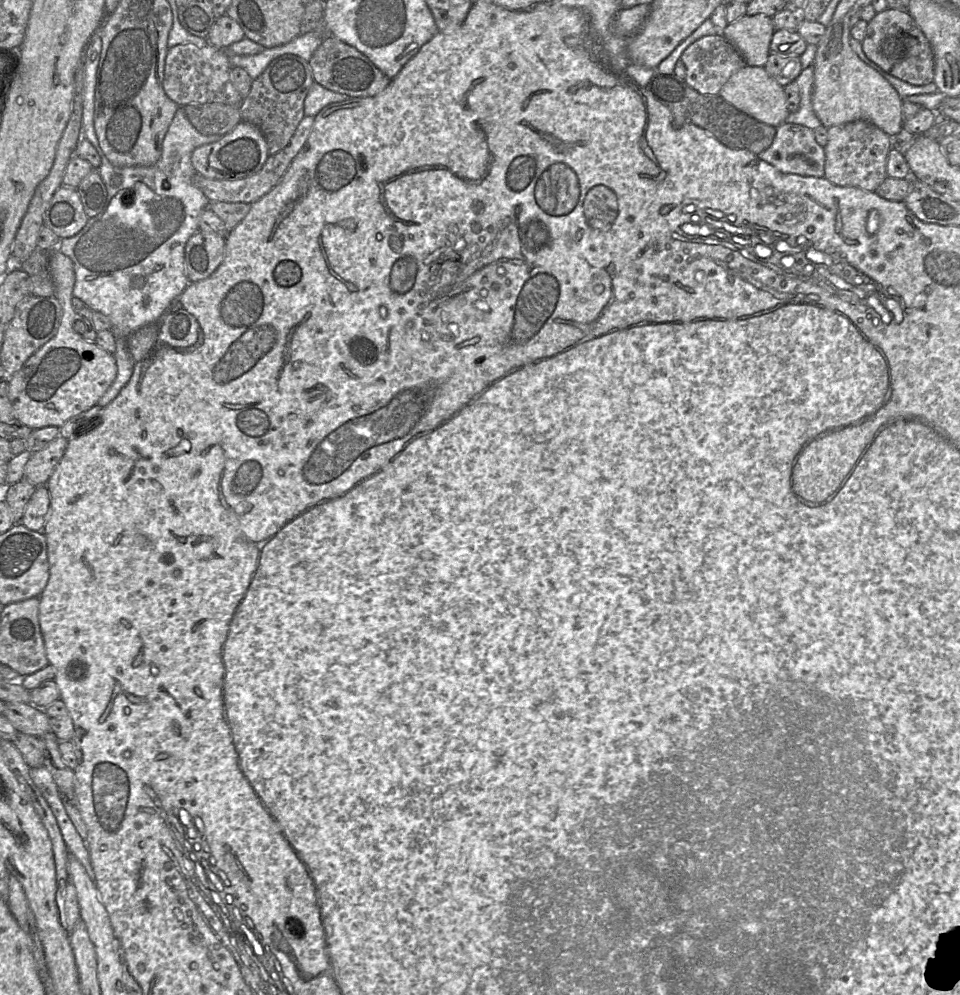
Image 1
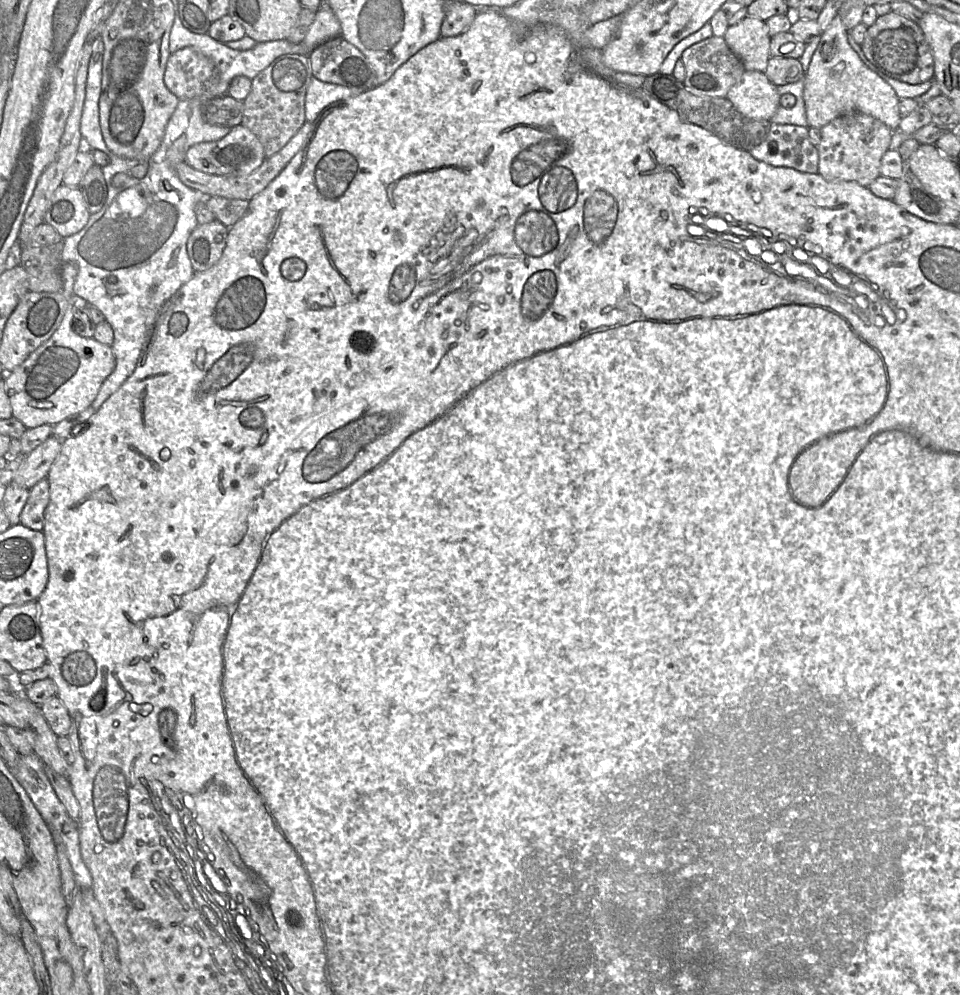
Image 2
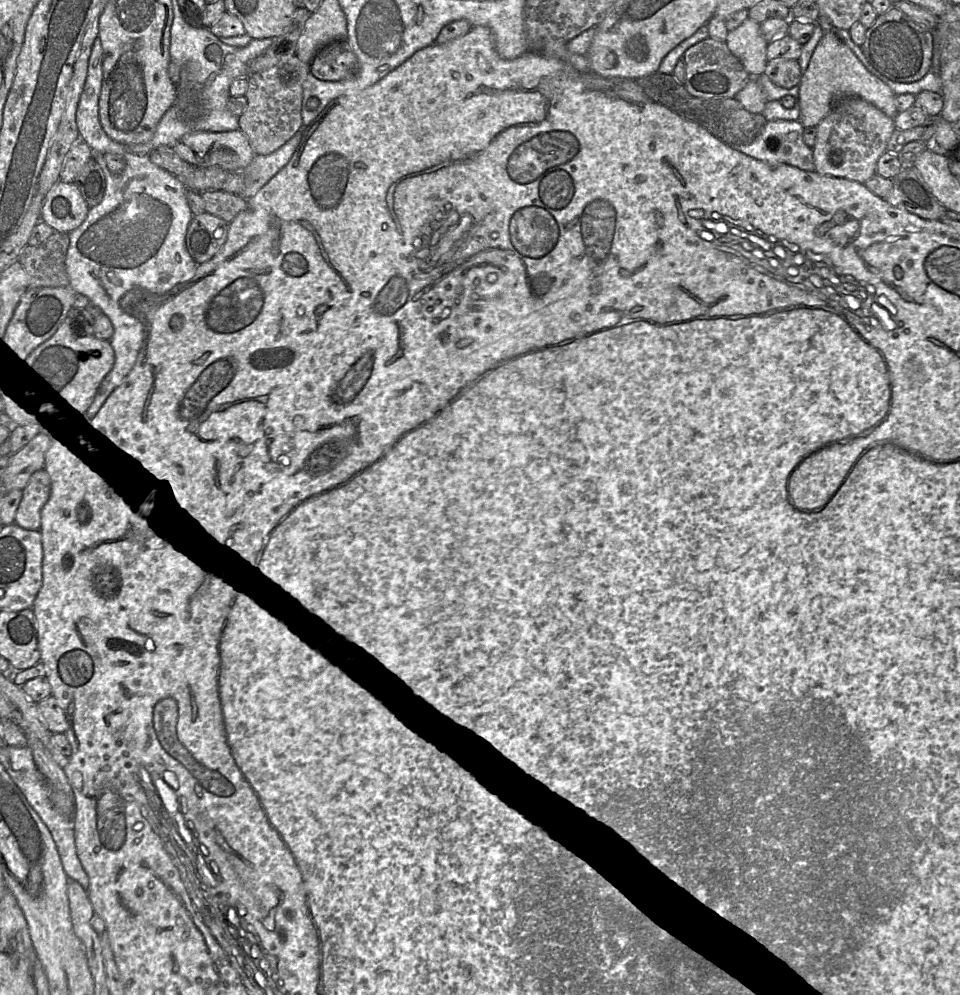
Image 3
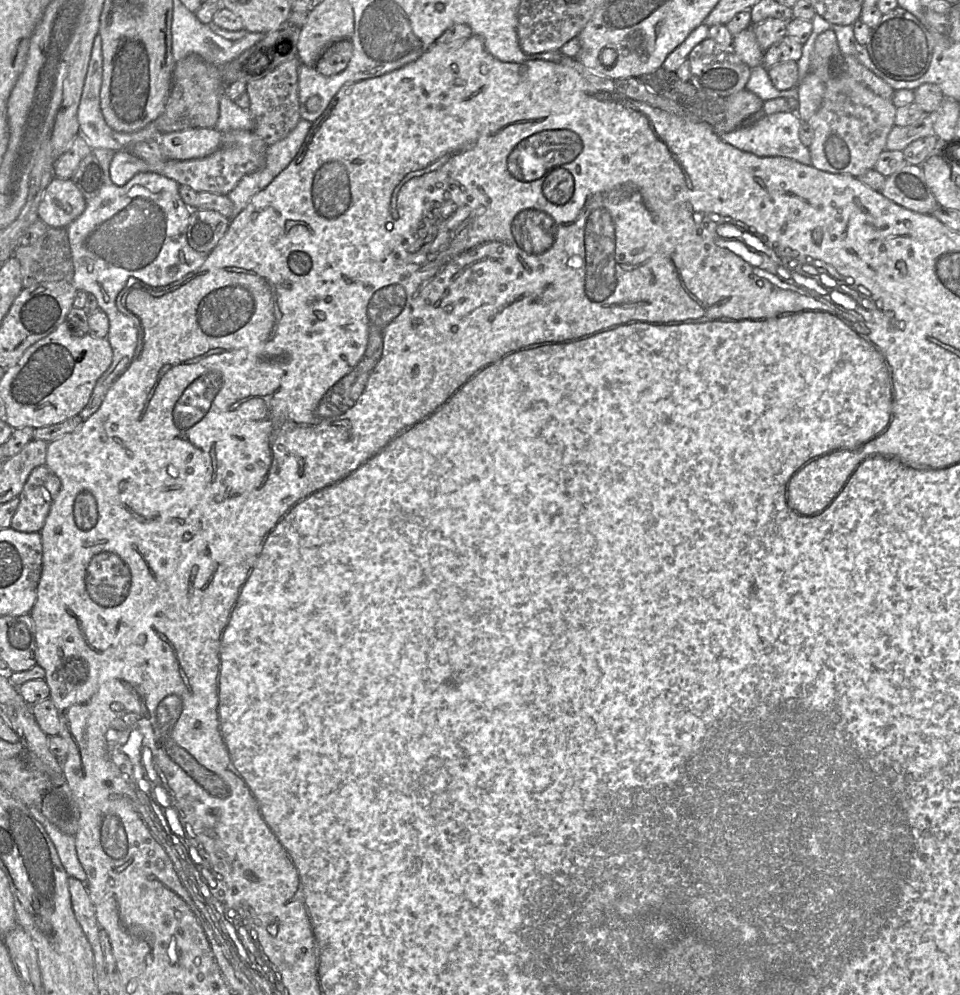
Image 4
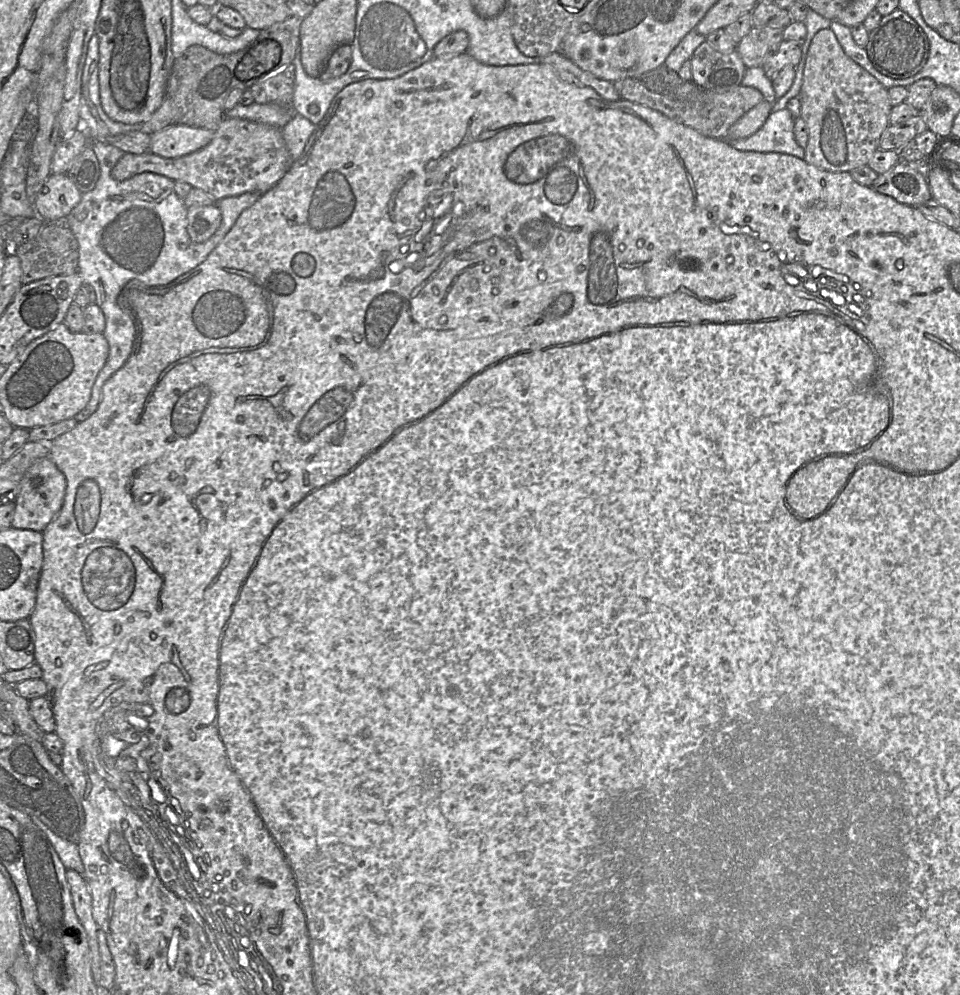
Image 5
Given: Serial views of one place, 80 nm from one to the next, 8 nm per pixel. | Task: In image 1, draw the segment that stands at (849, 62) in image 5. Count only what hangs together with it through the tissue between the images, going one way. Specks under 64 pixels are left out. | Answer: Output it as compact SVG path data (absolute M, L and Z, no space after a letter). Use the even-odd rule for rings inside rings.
M856 120L829 127L825 150L824 177L834 185L861 188L874 192L888 177L886 163L892 137L872 123Z

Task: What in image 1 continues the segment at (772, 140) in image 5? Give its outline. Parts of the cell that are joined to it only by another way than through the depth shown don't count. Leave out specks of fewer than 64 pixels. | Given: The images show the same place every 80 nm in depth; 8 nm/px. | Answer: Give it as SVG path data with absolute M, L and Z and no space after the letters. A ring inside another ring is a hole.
M783 123L776 127L776 135L770 147L755 155L785 174L816 178L822 178L825 174L826 156L824 147L817 143L813 130L803 125Z

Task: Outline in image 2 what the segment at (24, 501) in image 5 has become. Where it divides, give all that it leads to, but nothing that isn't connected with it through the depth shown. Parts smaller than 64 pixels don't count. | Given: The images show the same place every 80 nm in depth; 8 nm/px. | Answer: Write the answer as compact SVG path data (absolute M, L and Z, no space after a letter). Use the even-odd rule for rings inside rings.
M40 480L29 491L29 497L20 515L20 524L33 530L43 530L44 513L49 503L49 482Z

